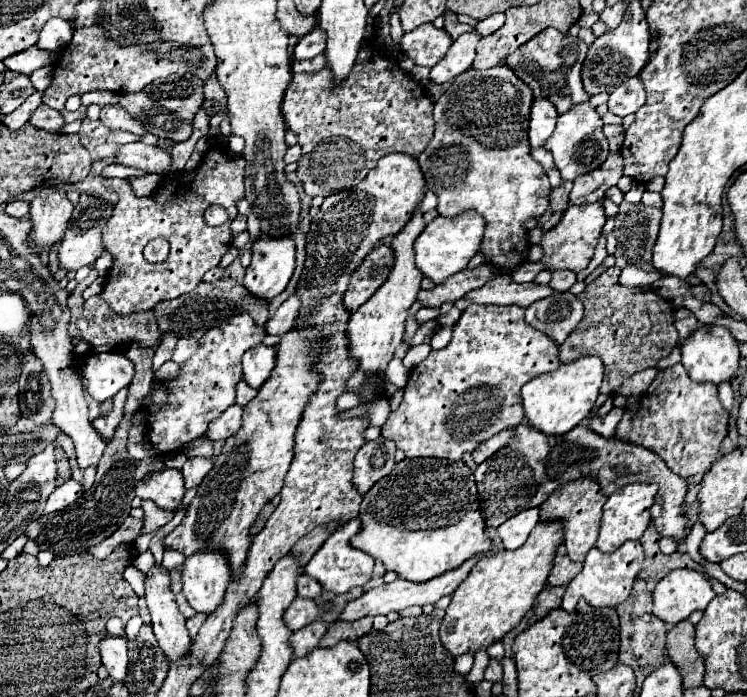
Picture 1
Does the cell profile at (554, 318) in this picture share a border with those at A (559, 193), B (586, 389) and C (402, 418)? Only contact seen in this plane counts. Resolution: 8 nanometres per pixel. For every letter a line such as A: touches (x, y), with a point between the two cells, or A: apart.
A: apart
B: apart
C: touches (538, 330)

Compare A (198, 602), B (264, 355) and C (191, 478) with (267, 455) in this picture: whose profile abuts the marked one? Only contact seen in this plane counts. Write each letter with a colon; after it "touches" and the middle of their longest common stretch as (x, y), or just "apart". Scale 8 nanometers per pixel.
A: touches (221, 553)
B: touches (272, 369)
C: touches (207, 473)

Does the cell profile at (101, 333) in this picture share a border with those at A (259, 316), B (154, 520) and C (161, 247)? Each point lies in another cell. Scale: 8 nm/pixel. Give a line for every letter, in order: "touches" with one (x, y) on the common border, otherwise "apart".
A: touches (156, 321)
B: apart
C: apart

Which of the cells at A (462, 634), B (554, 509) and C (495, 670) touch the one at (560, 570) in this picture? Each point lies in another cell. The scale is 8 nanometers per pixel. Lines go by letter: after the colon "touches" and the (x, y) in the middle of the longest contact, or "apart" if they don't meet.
A: touches (551, 569)
B: touches (572, 559)
C: apart

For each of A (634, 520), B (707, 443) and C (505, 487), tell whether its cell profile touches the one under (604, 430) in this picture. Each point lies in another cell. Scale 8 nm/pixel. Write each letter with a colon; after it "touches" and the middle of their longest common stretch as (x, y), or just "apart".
A: apart
B: touches (619, 422)
C: touches (597, 433)

